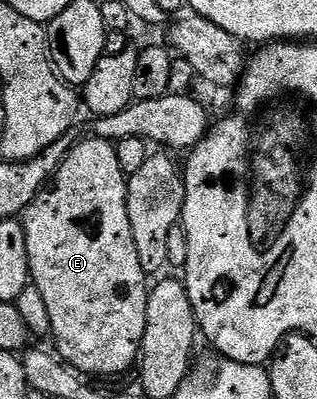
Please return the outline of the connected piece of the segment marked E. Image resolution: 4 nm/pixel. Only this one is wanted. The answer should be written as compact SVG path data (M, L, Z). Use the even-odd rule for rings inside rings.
M86 136L86 141L83 139L78 140L76 145L69 154L63 159L61 165L58 167L56 173L53 174L51 180L48 182L47 187L43 188L37 197L34 198L32 203L27 206L23 212L23 224L25 226L25 234L27 235L27 259L29 260L29 275L31 278L31 284L37 288L39 295L43 295L45 300L47 311L51 314L51 341L54 341L55 352L62 361L71 369L77 370L78 373L90 378L98 379L97 377L117 377L120 373L125 373L129 368L136 366L139 361L139 354L141 352L141 344L143 343L143 335L147 331L147 303L149 302L149 290L151 288L150 278L147 276L143 269L143 265L139 261L139 253L136 250L135 238L132 235L131 221L128 219L128 180L122 167L119 165L119 158L116 154L116 144L112 141L104 141L102 138L93 136Z

